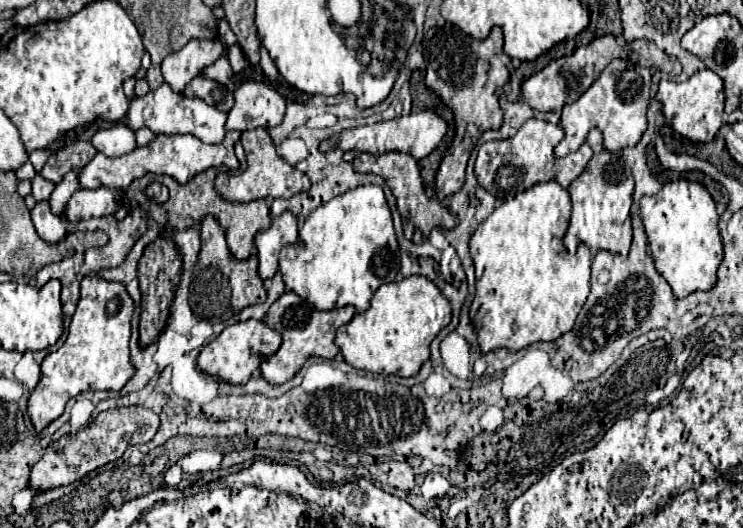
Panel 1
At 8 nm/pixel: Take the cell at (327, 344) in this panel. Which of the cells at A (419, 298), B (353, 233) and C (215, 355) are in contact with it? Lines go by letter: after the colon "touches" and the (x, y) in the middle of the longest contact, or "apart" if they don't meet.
A: touches (337, 331)
B: touches (318, 308)
C: touches (279, 345)

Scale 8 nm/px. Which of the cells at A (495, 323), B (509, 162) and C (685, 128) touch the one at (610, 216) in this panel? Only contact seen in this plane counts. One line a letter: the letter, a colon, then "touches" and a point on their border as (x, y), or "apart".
A: touches (567, 229)
B: touches (586, 164)
C: apart

